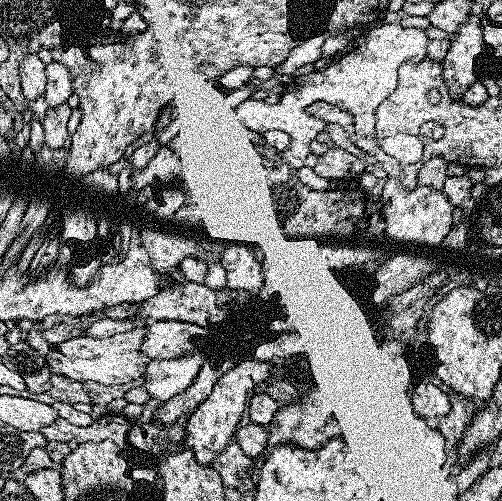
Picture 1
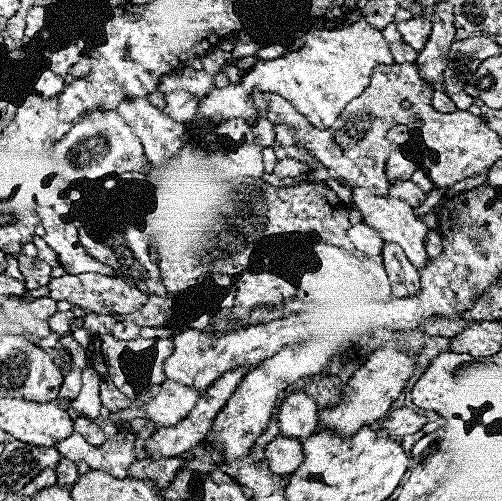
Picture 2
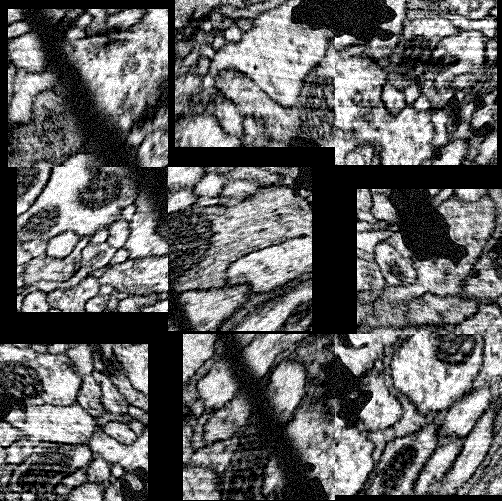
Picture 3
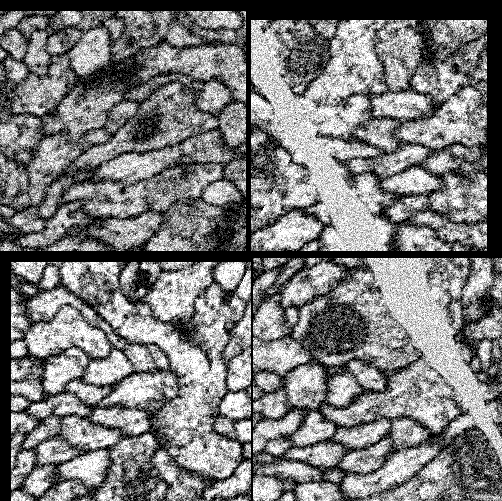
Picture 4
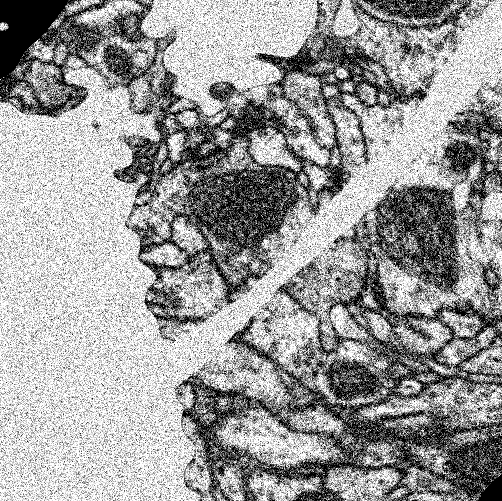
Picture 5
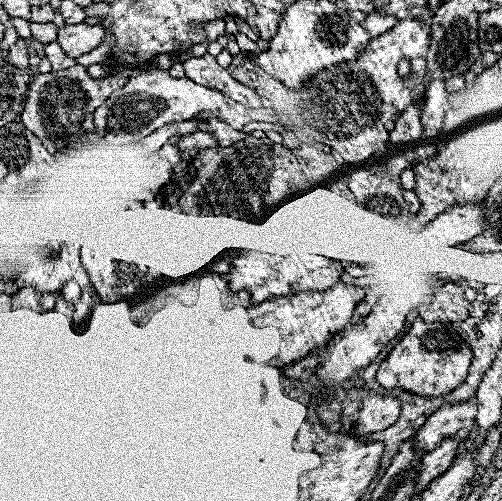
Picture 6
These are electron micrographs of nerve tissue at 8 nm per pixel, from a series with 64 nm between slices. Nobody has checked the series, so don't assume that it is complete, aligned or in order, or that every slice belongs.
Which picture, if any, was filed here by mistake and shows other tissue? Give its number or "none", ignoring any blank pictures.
4

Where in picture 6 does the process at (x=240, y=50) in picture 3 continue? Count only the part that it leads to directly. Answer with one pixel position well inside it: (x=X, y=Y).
(x=313, y=33)

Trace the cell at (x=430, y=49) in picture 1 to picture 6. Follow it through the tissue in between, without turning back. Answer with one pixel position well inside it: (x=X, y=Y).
(x=378, y=25)

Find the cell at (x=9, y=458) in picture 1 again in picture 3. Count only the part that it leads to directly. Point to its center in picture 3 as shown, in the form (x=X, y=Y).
(x=51, y=462)

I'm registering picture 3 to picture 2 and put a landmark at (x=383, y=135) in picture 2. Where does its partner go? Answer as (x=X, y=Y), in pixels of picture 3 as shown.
(x=340, y=138)

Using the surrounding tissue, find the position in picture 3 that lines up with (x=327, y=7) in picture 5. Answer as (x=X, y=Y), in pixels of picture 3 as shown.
(x=142, y=33)

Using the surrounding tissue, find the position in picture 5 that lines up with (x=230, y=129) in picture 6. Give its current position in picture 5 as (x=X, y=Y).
(x=276, y=151)

